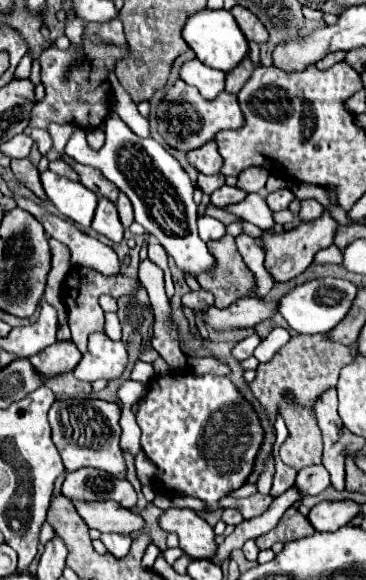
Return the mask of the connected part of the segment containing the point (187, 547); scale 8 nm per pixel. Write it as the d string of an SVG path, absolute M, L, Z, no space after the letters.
M168 508L158 518L158 526L176 534L180 540L180 548L192 558L210 558L216 552L214 530L208 526L194 510L190 508Z

